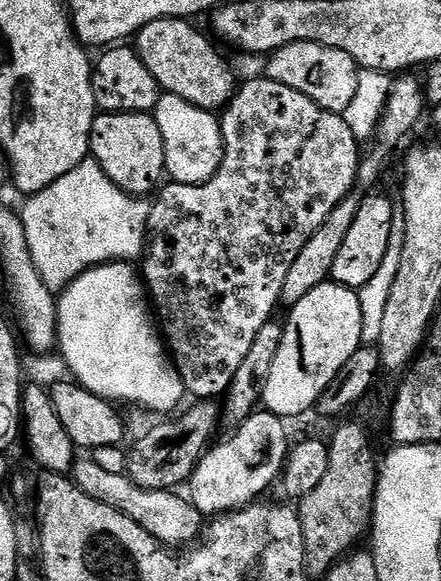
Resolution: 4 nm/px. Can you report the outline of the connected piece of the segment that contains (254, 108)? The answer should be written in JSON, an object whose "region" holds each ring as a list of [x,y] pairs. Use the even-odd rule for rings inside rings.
{"region":[[[265,75],[259,77],[259,81],[250,81],[247,85],[239,84],[229,105],[221,110],[224,159],[216,175],[212,175],[212,179],[208,179],[208,183],[203,185],[163,184],[160,192],[153,198],[146,224],[146,248],[140,258],[140,276],[146,286],[149,300],[156,310],[156,320],[170,360],[177,367],[187,394],[194,399],[218,399],[225,394],[226,388],[232,383],[232,375],[236,375],[240,363],[248,356],[260,327],[271,324],[273,317],[270,316],[273,315],[274,308],[279,308],[284,278],[287,277],[292,263],[296,263],[296,255],[304,251],[308,239],[316,235],[316,231],[324,224],[324,219],[328,219],[328,215],[336,211],[339,203],[356,189],[360,142],[355,137],[352,127],[348,127],[345,116],[329,113],[326,109],[320,108],[315,101],[310,101],[308,95],[292,91],[292,87],[284,87],[284,83],[276,83]]]}

